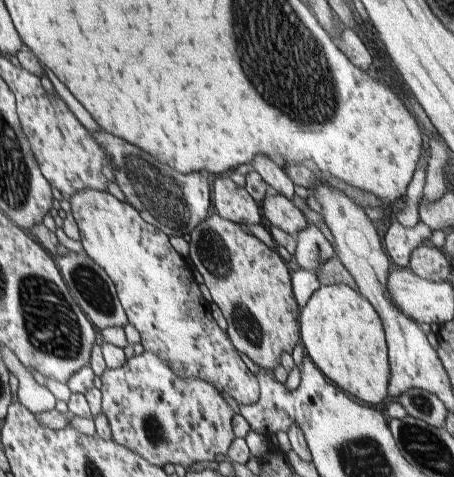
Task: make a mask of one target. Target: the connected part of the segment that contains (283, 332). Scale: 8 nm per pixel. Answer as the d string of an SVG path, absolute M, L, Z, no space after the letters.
M213 214L208 220L198 224L189 235L188 261L198 268L203 276L213 302L220 307L227 320L227 332L233 338L234 344L238 350L250 357L256 368L272 373L276 366L280 366L285 353L292 354L294 346L302 337L299 324L301 312L294 300L295 292L292 292L293 284L290 284L290 272L284 260L275 250L270 250L264 242L252 235L245 226L220 215Z

